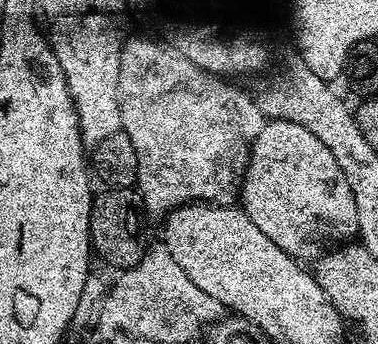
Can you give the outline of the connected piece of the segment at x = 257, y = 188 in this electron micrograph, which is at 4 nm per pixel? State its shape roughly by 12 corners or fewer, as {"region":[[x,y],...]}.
{"region":[[271,119],[240,206],[299,261],[358,235],[356,197],[304,125]]}

